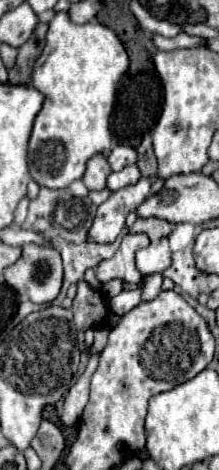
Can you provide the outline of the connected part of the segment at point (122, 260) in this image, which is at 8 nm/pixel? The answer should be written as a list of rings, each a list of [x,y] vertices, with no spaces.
[[[127,234],[123,240],[121,240],[121,246],[119,250],[115,252],[113,258],[109,260],[103,260],[97,268],[97,278],[101,284],[109,282],[109,280],[127,280],[127,282],[133,282],[133,284],[139,284],[141,282],[141,274],[139,270],[135,268],[135,252],[139,248],[145,248],[149,246],[149,238],[143,236],[143,234]]]

